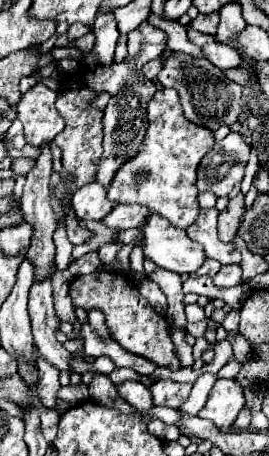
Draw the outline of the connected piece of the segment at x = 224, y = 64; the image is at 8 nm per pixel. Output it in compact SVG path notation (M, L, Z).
M223 43L205 45L205 47L203 47L203 53L205 53L205 57L207 57L213 65L217 65L217 67L221 67L221 69L241 67L241 61L243 61L243 59L237 55L235 49L227 47L227 45L223 45Z

